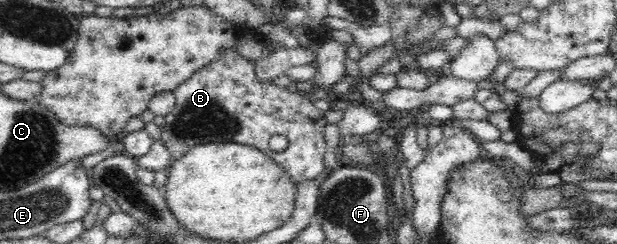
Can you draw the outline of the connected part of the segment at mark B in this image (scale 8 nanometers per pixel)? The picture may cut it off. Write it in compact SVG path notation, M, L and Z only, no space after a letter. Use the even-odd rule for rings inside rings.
M227 48L217 60L211 60L180 84L175 90L176 104L165 117L165 123L160 127L160 137L174 160L179 160L191 147L205 143L235 142L255 146L281 165L291 179L301 183L306 180L316 180L326 174L323 156L325 156L325 136L323 128L327 126L323 111L317 109L313 102L303 97L303 92L291 93L271 81L260 81L255 73L254 64L243 58L235 48ZM275 134L287 137L288 146L282 151L272 151L269 138Z

